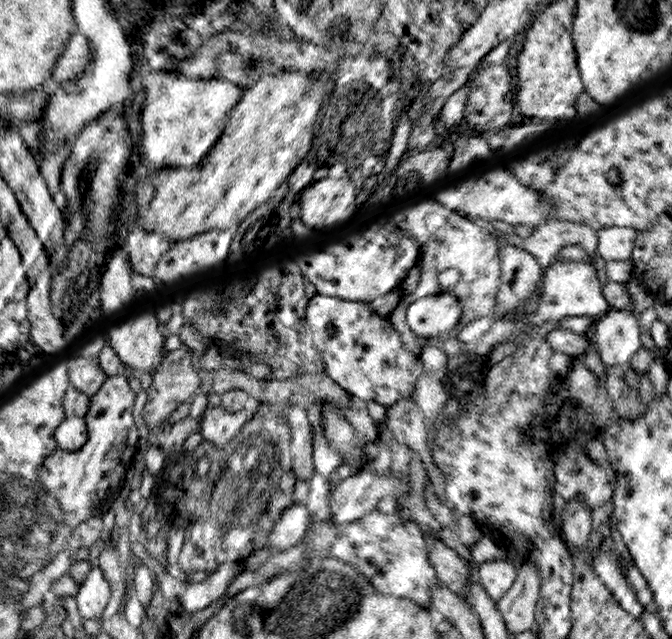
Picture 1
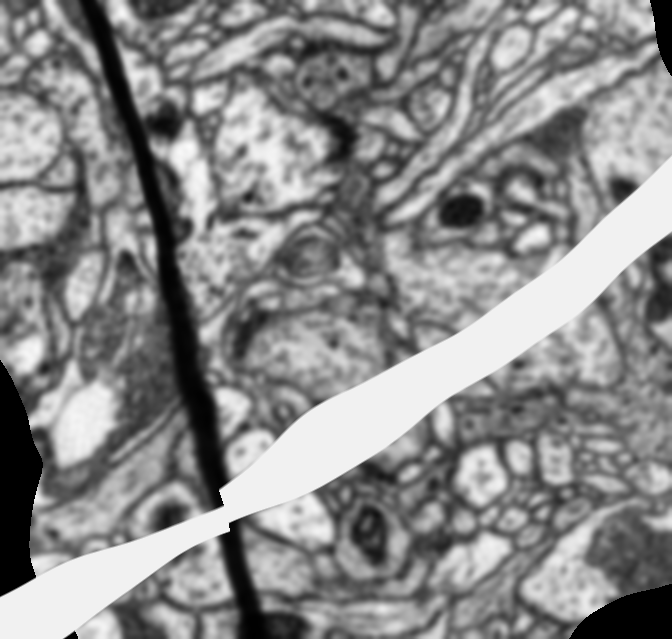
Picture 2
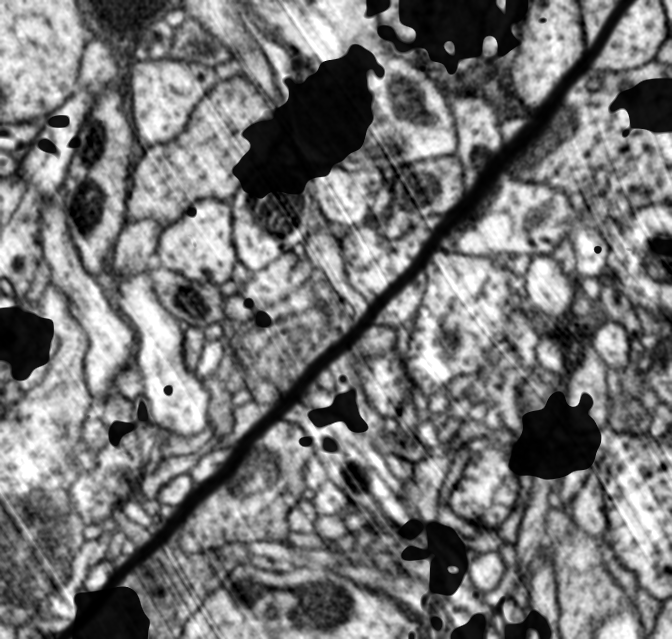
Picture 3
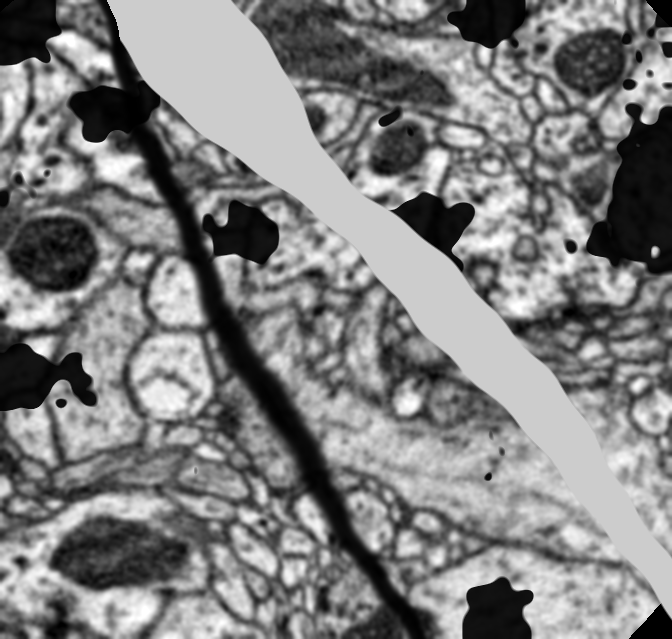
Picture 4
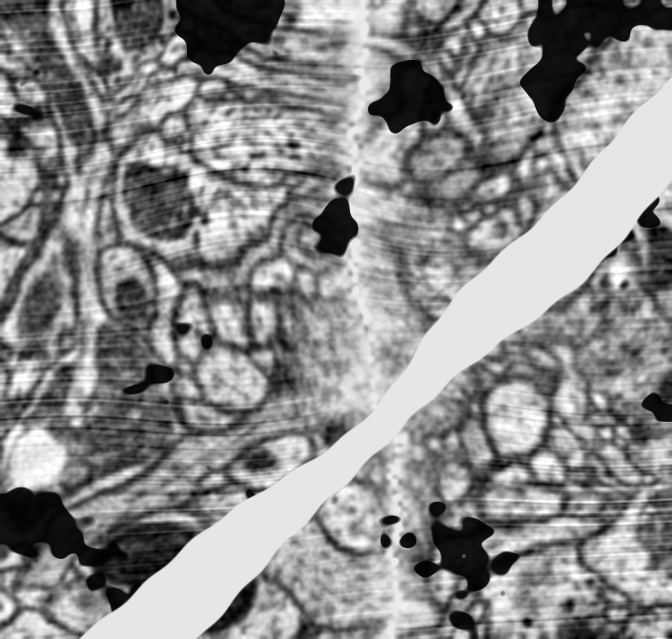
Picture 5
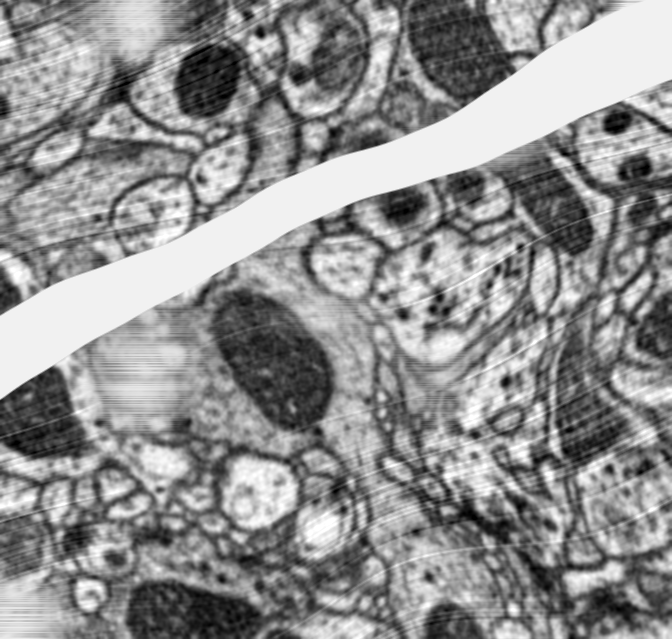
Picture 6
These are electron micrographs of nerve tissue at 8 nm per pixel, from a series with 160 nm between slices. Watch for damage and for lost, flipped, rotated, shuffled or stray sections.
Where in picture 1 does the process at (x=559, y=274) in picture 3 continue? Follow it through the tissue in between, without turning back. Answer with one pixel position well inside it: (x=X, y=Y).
(x=571, y=289)

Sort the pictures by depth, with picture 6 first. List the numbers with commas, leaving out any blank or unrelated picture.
6, 4, 5, 2, 3, 1

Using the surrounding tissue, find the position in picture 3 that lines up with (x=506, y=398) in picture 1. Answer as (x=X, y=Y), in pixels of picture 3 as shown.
(x=515, y=410)

